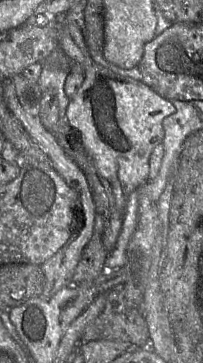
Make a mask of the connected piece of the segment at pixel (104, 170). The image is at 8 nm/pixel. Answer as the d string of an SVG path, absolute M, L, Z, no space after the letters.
M66 22L62 26L60 34L59 34L59 46L74 63L79 64L82 67L83 73L84 73L84 81L82 85L80 86L78 91L75 93L75 95L69 100L65 119L67 120L70 126L72 126L73 128L79 131L85 150L89 158L91 159L98 175L108 183L110 191L112 192L115 199L116 208L123 214L125 211L129 196L133 192L138 191L138 189L141 186L143 186L145 183L148 182L150 155L152 151L154 150L154 148L157 145L163 143L163 140L164 140L163 120L166 117L170 116L171 114L175 113L176 108L170 100L165 99L162 96L160 96L158 93L152 90L148 85L146 85L143 81L138 81L129 77L121 76L119 74L114 73L109 68L106 68L97 64L91 57L89 50L87 48L87 43L85 40L83 29L80 26L78 26L76 23Z

